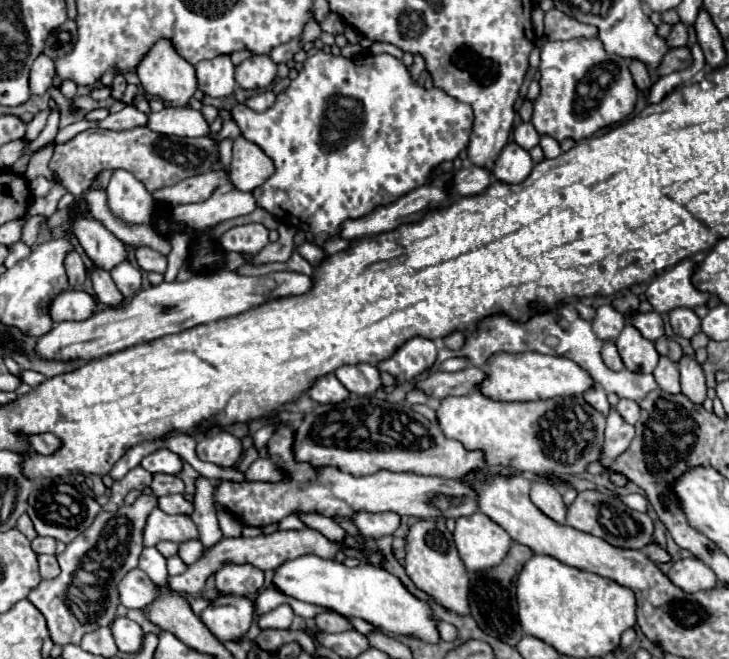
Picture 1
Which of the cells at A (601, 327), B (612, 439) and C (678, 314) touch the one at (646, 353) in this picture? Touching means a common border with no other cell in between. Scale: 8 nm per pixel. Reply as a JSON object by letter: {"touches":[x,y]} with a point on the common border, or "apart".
{"A":{"touches":[620,332]},"B":"apart","C":"apart"}

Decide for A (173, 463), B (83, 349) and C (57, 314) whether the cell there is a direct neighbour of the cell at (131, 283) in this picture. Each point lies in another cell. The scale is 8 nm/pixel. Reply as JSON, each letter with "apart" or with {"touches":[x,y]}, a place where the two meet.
{"A":"apart","B":{"touches":[134,294]},"C":"apart"}

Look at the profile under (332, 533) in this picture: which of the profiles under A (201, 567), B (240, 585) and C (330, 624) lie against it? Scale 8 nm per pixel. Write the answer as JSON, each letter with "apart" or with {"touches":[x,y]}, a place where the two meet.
{"A":{"touches":[325,535]},"B":"apart","C":"apart"}

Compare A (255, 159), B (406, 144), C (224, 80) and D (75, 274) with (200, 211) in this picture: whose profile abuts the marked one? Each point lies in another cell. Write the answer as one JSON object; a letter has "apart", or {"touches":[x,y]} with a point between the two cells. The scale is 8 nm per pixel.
{"A":{"touches":[237,187]},"B":{"touches":[254,199]},"C":"apart","D":"apart"}

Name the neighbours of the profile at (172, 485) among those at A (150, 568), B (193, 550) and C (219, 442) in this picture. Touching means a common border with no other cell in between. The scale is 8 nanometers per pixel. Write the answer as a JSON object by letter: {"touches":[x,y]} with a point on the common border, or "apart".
{"A":"apart","B":"apart","C":"apart"}

